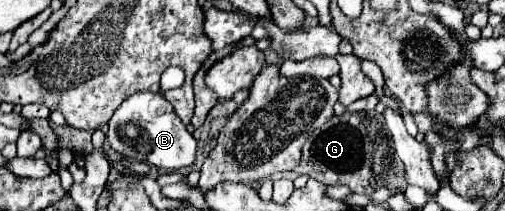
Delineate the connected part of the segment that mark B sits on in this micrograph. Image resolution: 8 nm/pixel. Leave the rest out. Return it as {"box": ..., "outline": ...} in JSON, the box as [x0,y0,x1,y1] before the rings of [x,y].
{"box":[107,92,197,170],"outline":[[[153,92],[131,94],[117,108],[117,112],[113,114],[107,126],[109,126],[107,140],[111,148],[125,158],[147,162],[167,170],[177,170],[195,162],[197,142],[187,132],[185,124],[177,118],[177,114],[173,112],[173,106],[161,94],[153,94]]]}

